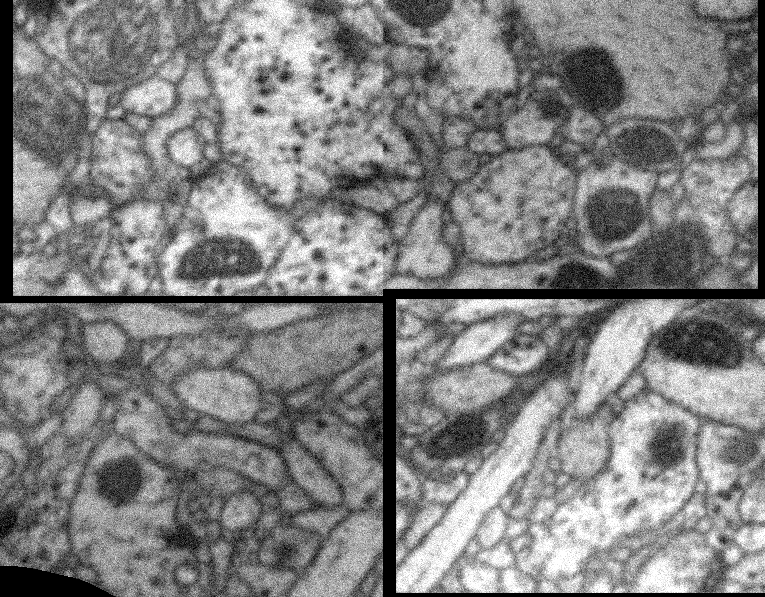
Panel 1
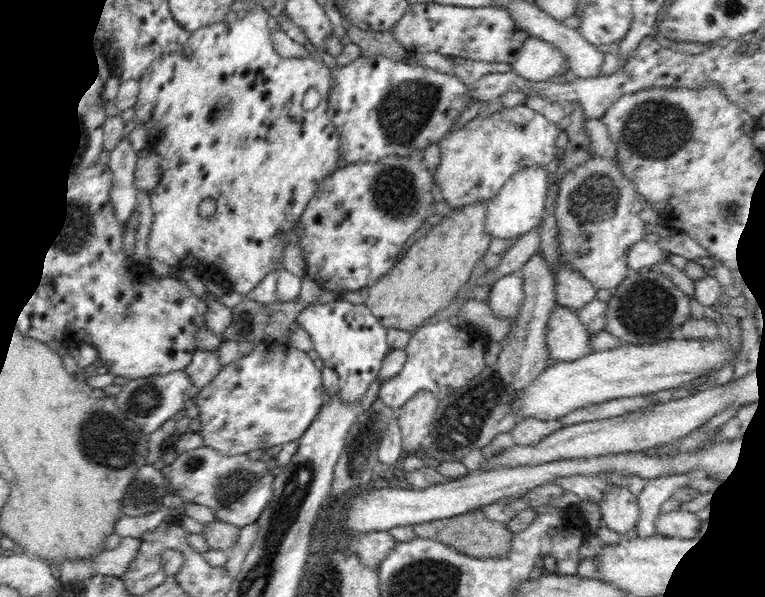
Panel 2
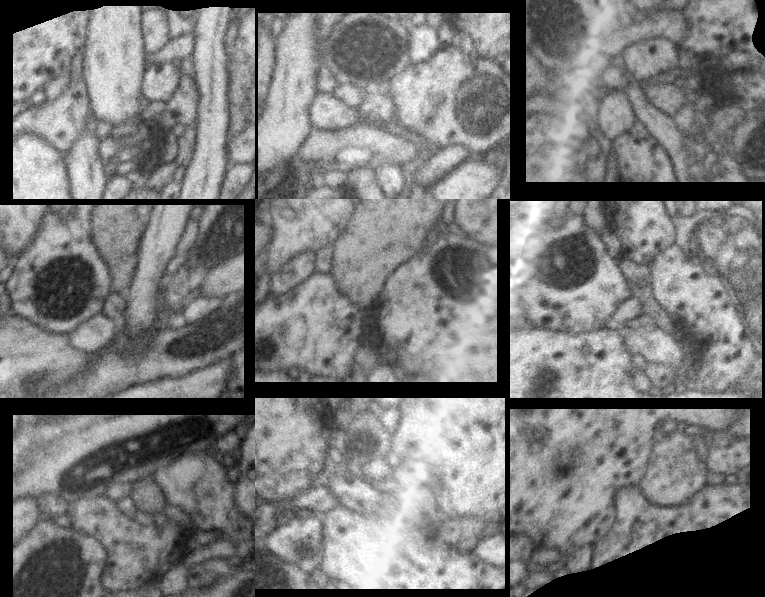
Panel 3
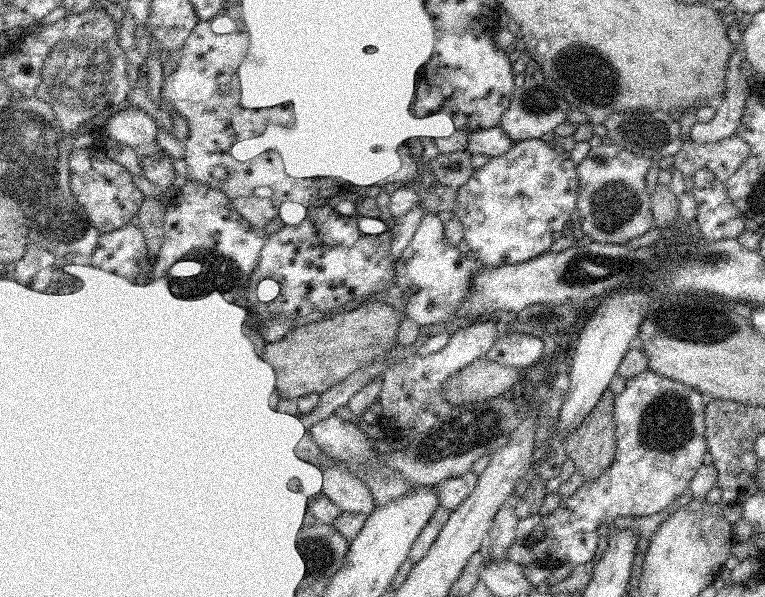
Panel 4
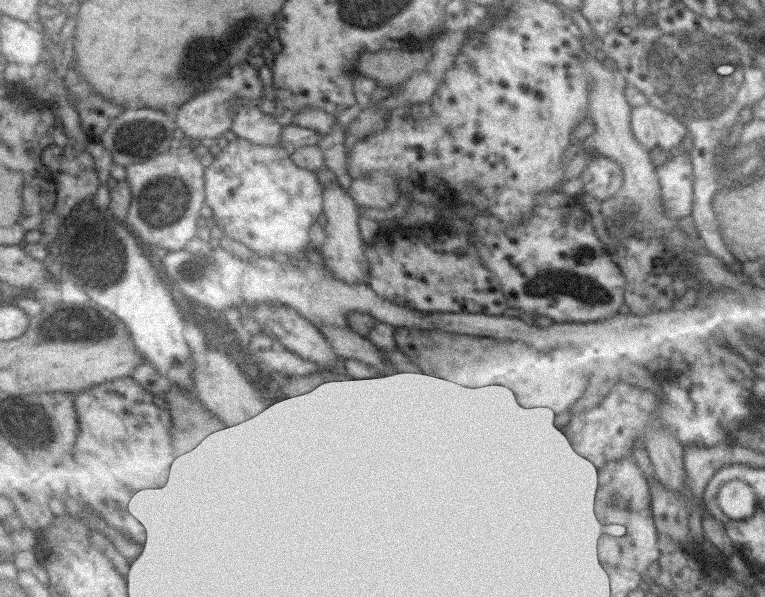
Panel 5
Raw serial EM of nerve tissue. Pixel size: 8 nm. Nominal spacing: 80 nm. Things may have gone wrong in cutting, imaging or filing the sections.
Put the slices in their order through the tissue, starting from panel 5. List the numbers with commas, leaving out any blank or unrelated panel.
5, 1, 4, 2, 3

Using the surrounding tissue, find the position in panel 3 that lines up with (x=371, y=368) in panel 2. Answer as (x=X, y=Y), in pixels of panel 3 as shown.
(x=294, y=297)

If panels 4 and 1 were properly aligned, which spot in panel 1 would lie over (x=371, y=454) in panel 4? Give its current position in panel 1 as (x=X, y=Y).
(x=356, y=456)

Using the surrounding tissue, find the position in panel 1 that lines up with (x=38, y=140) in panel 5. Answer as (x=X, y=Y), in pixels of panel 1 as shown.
(x=747, y=152)

